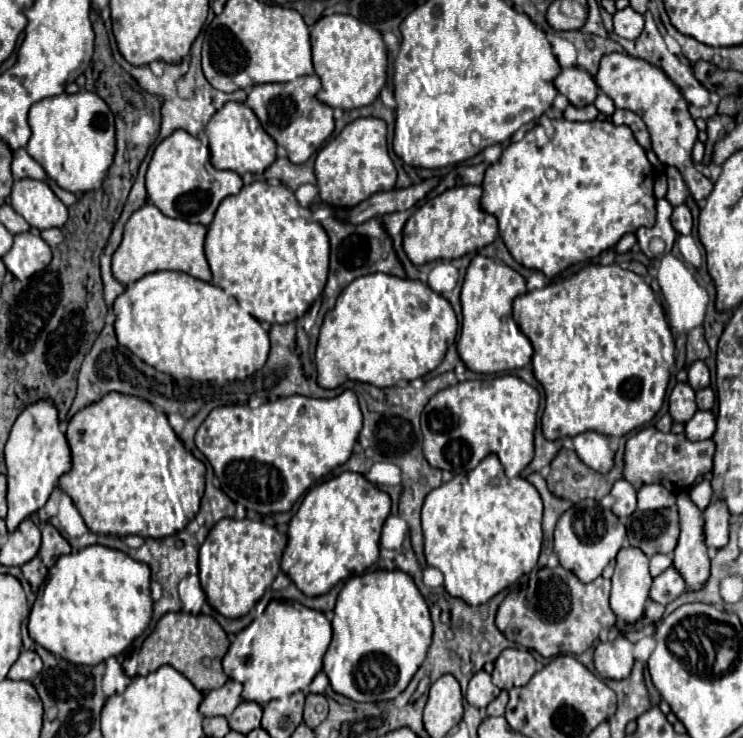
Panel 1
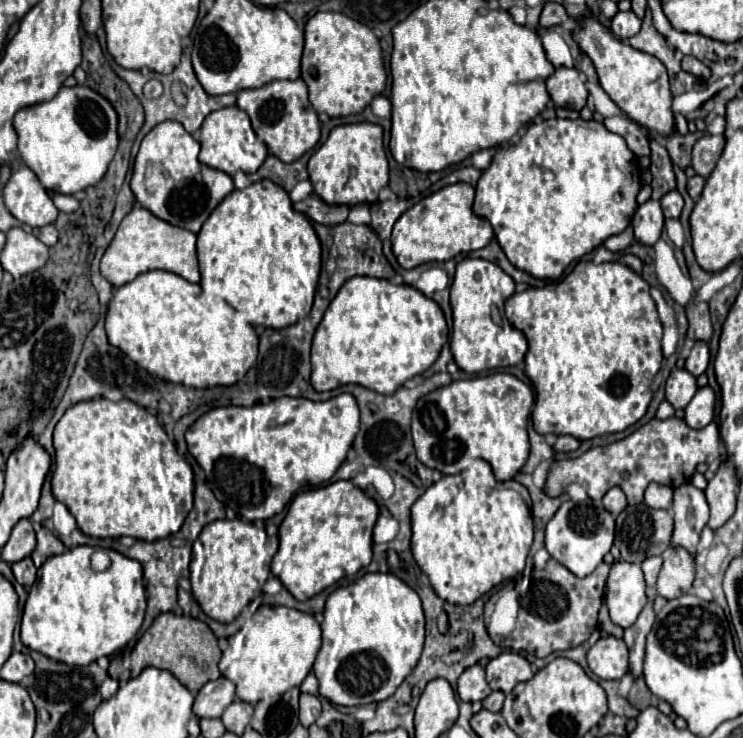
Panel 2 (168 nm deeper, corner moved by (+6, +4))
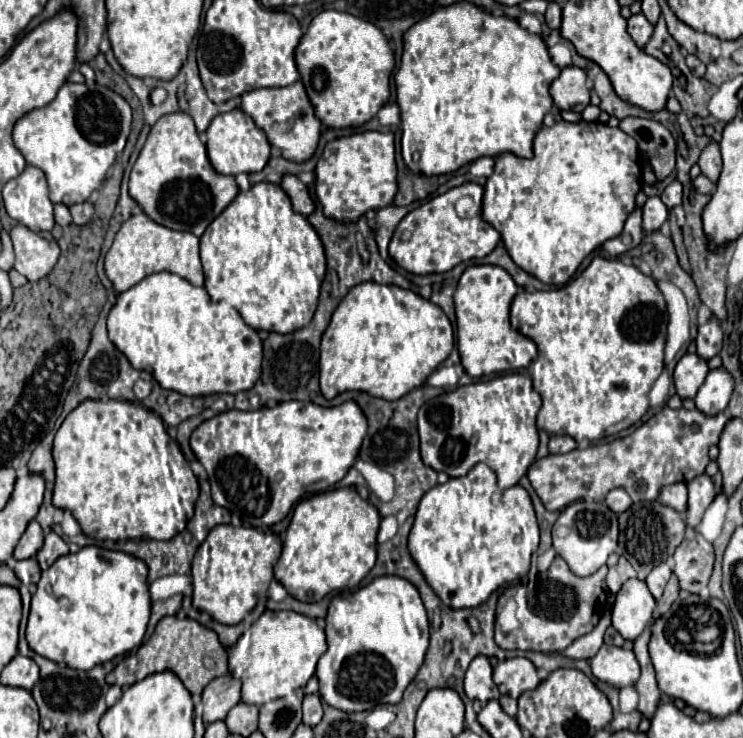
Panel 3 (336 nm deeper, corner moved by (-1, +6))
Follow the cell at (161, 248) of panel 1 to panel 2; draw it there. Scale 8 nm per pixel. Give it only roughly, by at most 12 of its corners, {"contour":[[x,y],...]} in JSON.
{"contour":[[142,206],[120,222],[100,272],[120,288],[166,270],[200,282],[196,234]]}

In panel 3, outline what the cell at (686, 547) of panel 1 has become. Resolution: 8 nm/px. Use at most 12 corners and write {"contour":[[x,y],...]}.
{"contour":[[707,474],[687,484],[685,524],[695,528],[717,492]]}

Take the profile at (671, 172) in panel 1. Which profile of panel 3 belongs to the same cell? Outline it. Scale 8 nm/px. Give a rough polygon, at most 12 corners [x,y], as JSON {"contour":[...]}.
{"contour":[[623,118],[657,180],[675,170],[675,138],[651,118]]}

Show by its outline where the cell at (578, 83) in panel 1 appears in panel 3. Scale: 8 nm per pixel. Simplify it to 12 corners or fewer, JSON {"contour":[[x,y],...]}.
{"contour":[[577,66],[561,70],[551,84],[559,110],[589,104],[587,74]]}

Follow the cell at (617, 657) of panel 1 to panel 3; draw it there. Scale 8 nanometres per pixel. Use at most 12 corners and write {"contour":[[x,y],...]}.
{"contour":[[603,644],[591,672],[615,688],[637,682],[633,650]]}

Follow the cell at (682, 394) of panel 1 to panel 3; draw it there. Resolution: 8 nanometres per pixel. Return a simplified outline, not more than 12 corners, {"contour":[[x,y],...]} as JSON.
{"contour":[[685,354],[675,366],[675,388],[695,398],[709,368],[697,354]]}

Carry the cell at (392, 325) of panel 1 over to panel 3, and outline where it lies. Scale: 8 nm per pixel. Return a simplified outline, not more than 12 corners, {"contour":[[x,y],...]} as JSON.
{"contour":[[361,282],[323,332],[321,394],[397,400],[449,356],[437,304]]}

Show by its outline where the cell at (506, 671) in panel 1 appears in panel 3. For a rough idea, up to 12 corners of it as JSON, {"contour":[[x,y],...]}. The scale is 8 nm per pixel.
{"contour":[[507,658],[493,668],[501,694],[519,698],[539,684],[527,658]]}

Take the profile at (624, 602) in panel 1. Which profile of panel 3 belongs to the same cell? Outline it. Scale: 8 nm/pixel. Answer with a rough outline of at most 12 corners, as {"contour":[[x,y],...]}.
{"contour":[[629,578],[615,598],[613,628],[635,640],[651,620],[655,598]]}

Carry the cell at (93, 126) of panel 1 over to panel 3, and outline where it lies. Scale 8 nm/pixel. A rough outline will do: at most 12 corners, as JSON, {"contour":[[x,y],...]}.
{"contour":[[65,82],[17,120],[51,202],[85,202],[125,148],[131,108]]}

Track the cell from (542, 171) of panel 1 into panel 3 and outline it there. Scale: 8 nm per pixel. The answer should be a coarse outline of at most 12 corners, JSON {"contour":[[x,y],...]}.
{"contour":[[555,122],[495,158],[482,218],[563,286],[621,234],[637,142]]}

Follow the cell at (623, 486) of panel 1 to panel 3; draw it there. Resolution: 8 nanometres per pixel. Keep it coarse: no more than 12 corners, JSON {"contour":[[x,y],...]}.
{"contour":[[623,488],[607,494],[607,506],[621,514],[631,506],[631,498]]}

